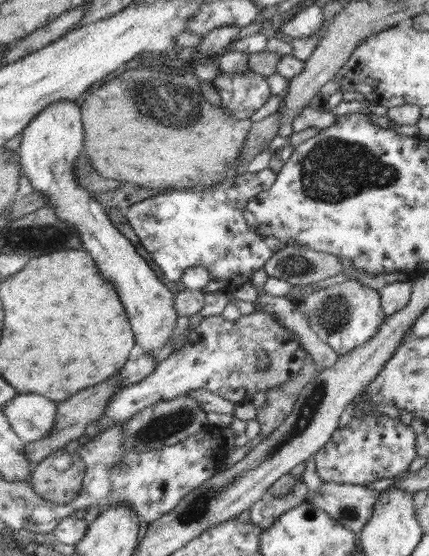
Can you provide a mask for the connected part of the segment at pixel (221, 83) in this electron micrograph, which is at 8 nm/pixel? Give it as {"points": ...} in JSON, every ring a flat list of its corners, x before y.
{"points":[[251,69,247,73,221,72,212,83,220,94,222,107,231,109,237,119,251,117,273,95,266,76]]}

